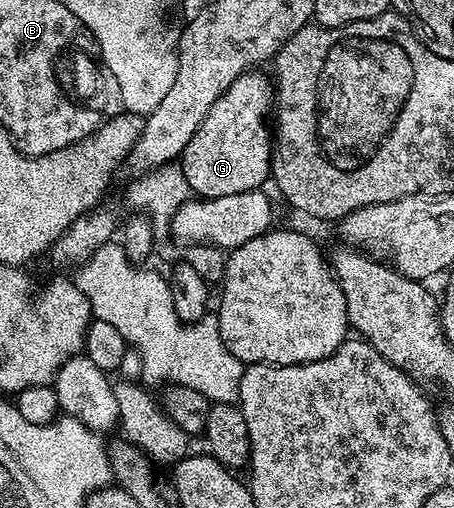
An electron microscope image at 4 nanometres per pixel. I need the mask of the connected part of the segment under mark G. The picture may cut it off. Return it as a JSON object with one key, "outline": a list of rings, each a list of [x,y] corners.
{"outline":[[[250,72],[239,76],[215,104],[211,104],[211,112],[203,116],[203,124],[191,136],[187,148],[181,153],[179,165],[187,180],[190,191],[198,199],[218,198],[219,196],[235,196],[235,192],[260,190],[271,178],[271,163],[273,160],[273,142],[271,141],[271,126],[265,123],[265,117],[271,114],[271,99],[275,94],[275,86],[265,74]]]}

